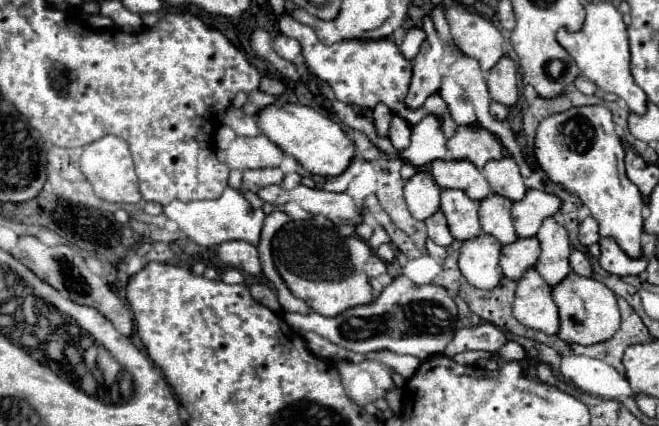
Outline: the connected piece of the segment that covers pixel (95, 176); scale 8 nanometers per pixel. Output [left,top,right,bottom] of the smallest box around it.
[80,136,142,204]

